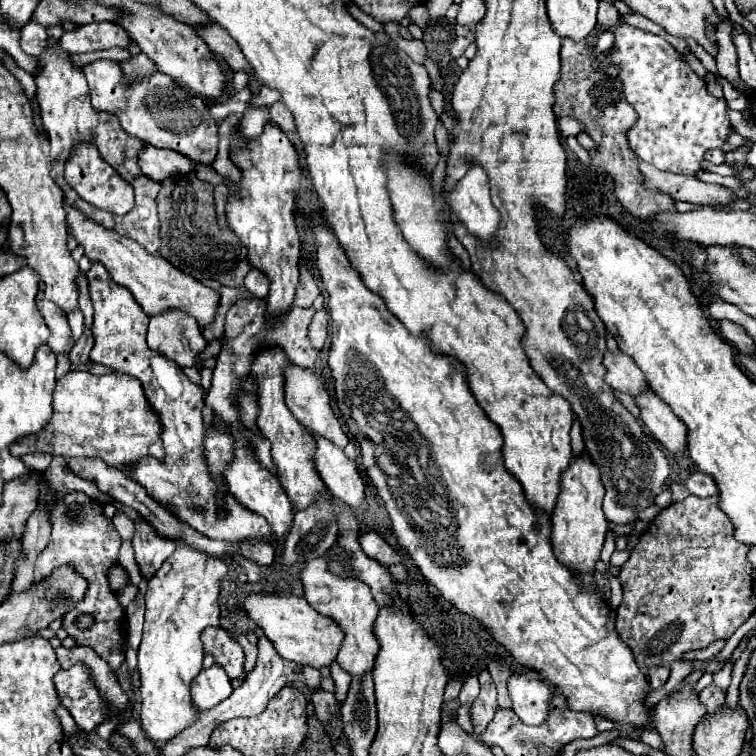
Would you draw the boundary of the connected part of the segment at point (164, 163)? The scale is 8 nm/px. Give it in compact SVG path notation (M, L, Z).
M152 145L140 149L138 167L152 181L162 181L166 177L192 171L192 163L188 157L170 149L156 149Z

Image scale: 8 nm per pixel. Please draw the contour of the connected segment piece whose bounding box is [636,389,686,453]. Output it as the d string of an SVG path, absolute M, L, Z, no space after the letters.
M652 391L636 395L636 405L640 409L640 419L648 431L672 453L686 451L686 425L672 413L672 409Z

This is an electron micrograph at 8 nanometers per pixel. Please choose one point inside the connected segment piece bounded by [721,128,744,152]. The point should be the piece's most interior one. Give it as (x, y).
(735, 141)

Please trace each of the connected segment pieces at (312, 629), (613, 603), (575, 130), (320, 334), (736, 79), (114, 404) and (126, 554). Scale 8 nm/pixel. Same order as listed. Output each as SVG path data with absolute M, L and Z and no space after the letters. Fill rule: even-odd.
M250 593L246 595L242 607L246 615L256 623L256 627L262 629L264 637L274 645L280 657L294 661L298 665L310 665L314 669L328 667L336 659L344 633L332 619L314 611L304 597Z
M610 573L609 583L611 585L611 597L609 600L609 606L612 610L616 610L623 598L623 589L617 575Z
M562 117L562 119L558 119L558 129L564 137L570 137L570 135L576 137L580 133L580 123L572 117Z
M320 309L320 311L314 315L314 321L312 321L310 331L308 331L308 337L310 337L310 341L312 341L312 345L314 345L316 349L322 349L324 343L326 343L328 325L330 325L328 311L326 311L326 309Z
M722 23L716 31L716 39L718 39L718 47L720 47L718 57L716 57L718 73L720 73L720 77L728 79L734 89L746 91L748 87L740 81L740 75L738 75L738 55L736 55L736 47L730 41L730 33L732 33L732 29L726 23Z
M72 371L56 381L52 399L54 411L50 423L44 425L40 433L16 441L16 445L10 449L14 457L34 451L64 455L66 459L102 457L122 473L126 471L126 463L138 461L146 455L162 461L164 447L160 439L160 423L144 399L144 391L138 379L120 373L98 377L86 371Z
M122 540L118 562L129 573L130 582L138 587L141 582L141 575L130 540Z

